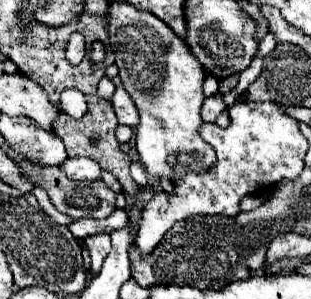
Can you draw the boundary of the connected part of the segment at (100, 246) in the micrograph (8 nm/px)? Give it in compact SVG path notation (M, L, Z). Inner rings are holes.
M104 234L88 236L88 238L84 238L84 244L90 252L90 272L98 274L104 258L108 256L108 250L110 250L110 236L104 236Z

